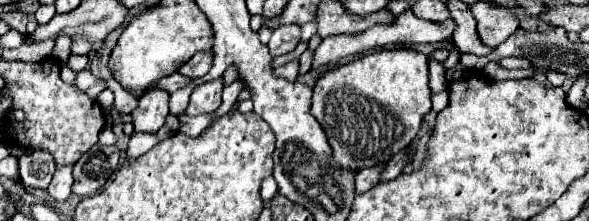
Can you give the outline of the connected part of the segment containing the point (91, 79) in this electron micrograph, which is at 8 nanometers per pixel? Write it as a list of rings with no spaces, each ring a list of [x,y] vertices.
[[[84,69],[76,74],[75,86],[86,91],[98,81],[100,80],[94,77],[88,69]]]

